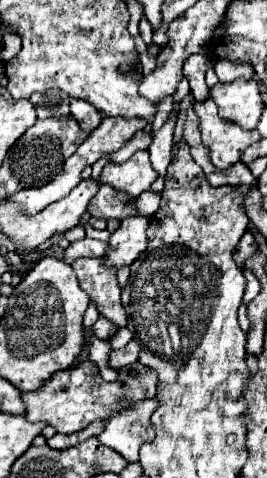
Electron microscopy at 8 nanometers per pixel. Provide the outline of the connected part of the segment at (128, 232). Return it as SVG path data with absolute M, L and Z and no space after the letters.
M137 217L137 219L123 219L121 227L111 235L109 247L105 255L101 257L105 267L121 269L129 267L145 249L147 249L147 217Z

